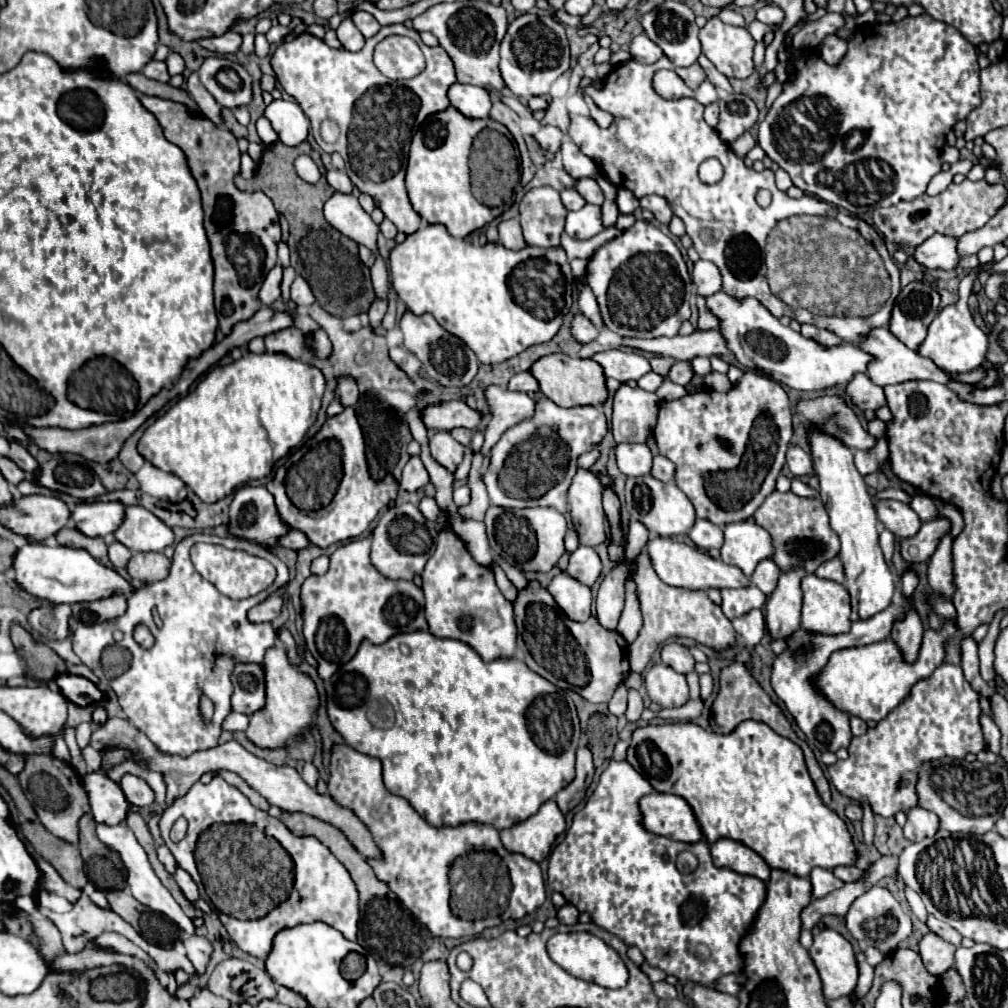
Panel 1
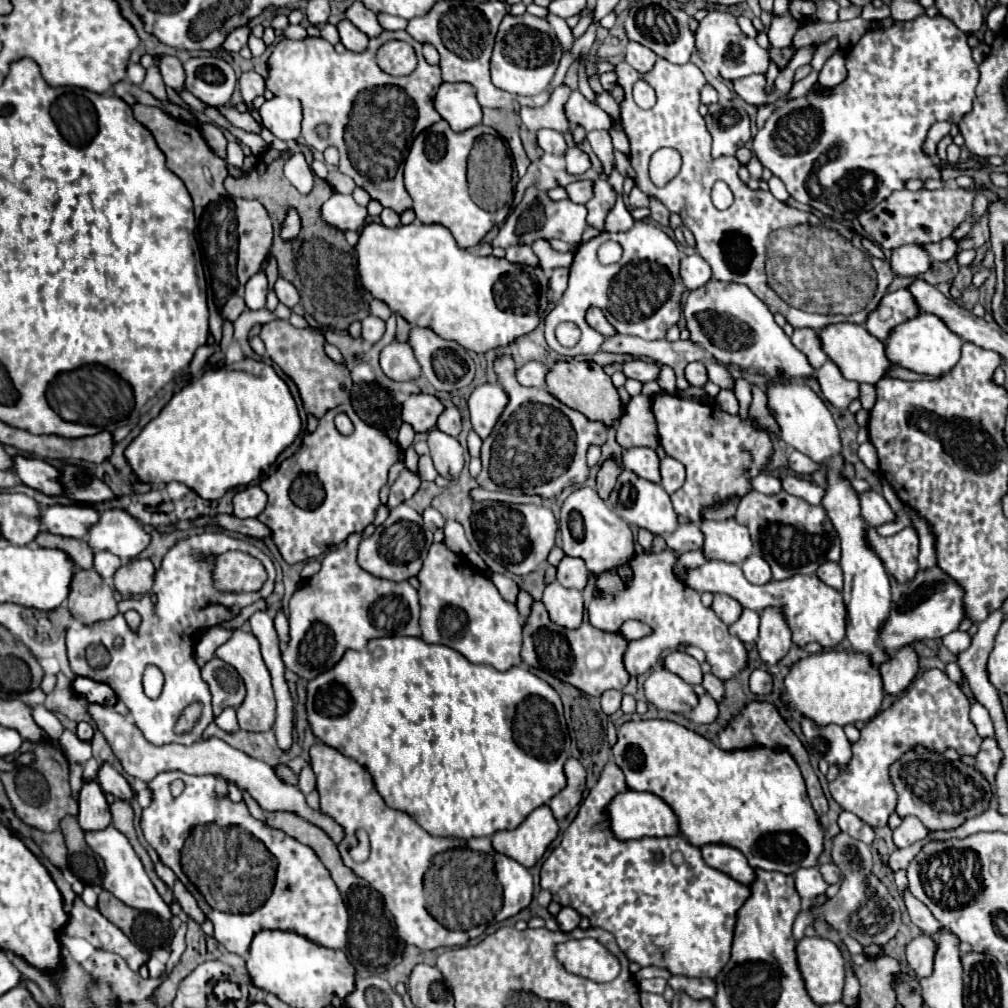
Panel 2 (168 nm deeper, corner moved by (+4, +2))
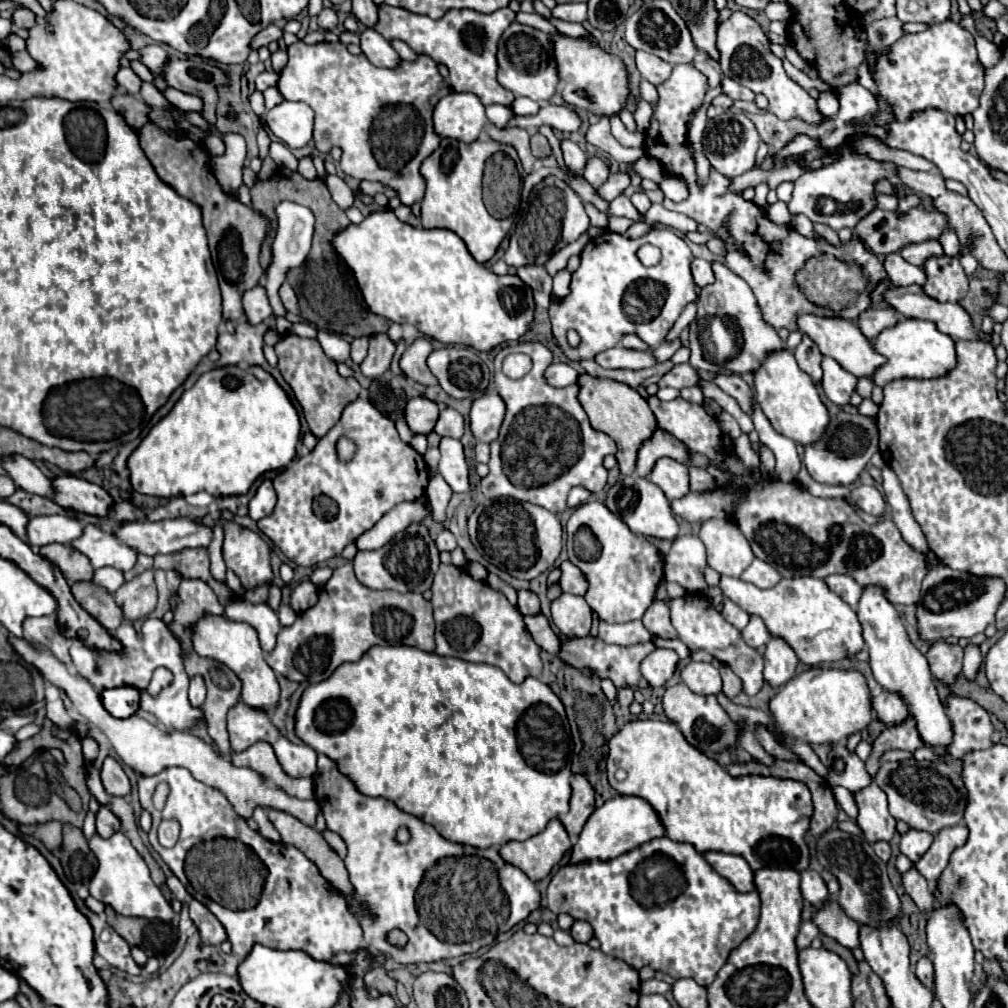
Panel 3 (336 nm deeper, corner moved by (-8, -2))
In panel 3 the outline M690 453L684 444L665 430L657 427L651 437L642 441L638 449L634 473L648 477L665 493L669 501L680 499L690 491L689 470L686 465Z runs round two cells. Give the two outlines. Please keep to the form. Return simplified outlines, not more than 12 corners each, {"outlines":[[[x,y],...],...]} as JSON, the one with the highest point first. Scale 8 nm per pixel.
{"outlines":[[[657,427],[639,447],[634,473],[648,477],[659,458],[686,463],[687,447]],[[659,458],[648,478],[669,501],[690,491],[686,463]]]}

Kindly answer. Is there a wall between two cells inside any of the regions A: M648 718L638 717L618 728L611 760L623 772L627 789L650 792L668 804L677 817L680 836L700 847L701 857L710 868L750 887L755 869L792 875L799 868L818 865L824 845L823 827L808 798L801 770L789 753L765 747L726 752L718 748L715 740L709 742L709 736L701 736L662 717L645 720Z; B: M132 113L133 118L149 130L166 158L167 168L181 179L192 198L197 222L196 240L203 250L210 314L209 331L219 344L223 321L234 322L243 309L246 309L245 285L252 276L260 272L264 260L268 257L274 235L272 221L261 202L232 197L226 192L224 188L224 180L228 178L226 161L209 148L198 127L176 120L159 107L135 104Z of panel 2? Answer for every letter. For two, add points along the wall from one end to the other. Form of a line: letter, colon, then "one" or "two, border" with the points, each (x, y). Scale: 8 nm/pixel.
A: two, border (699, 846), (707, 843), (730, 845), (738, 849), (754, 869)
B: one

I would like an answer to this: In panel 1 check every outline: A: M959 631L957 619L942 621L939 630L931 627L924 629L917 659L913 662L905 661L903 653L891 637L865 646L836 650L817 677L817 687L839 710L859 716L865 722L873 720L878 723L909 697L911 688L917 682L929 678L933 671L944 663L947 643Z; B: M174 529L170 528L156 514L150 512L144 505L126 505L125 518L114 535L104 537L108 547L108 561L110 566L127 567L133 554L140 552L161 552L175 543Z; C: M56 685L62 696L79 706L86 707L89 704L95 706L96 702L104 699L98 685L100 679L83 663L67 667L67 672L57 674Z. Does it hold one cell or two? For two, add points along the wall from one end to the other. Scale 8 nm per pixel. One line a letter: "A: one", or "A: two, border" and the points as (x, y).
A: one
B: two, border (114, 535), (113, 538), (115, 540), (126, 545), (133, 553)
C: two, border (66, 672), (82, 675), (97, 685)

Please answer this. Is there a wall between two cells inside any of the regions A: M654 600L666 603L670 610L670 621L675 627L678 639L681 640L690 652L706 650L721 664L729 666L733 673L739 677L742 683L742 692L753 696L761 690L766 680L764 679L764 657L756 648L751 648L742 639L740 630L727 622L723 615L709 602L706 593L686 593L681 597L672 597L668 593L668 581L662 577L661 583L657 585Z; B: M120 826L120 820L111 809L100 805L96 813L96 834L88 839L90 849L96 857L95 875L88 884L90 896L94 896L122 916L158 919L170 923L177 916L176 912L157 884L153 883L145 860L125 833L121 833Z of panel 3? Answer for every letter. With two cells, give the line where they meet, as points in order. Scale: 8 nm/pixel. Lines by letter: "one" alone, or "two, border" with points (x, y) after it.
A: one
B: two, border (119, 831), (115, 831), (109, 837), (102, 837), (96, 832)

